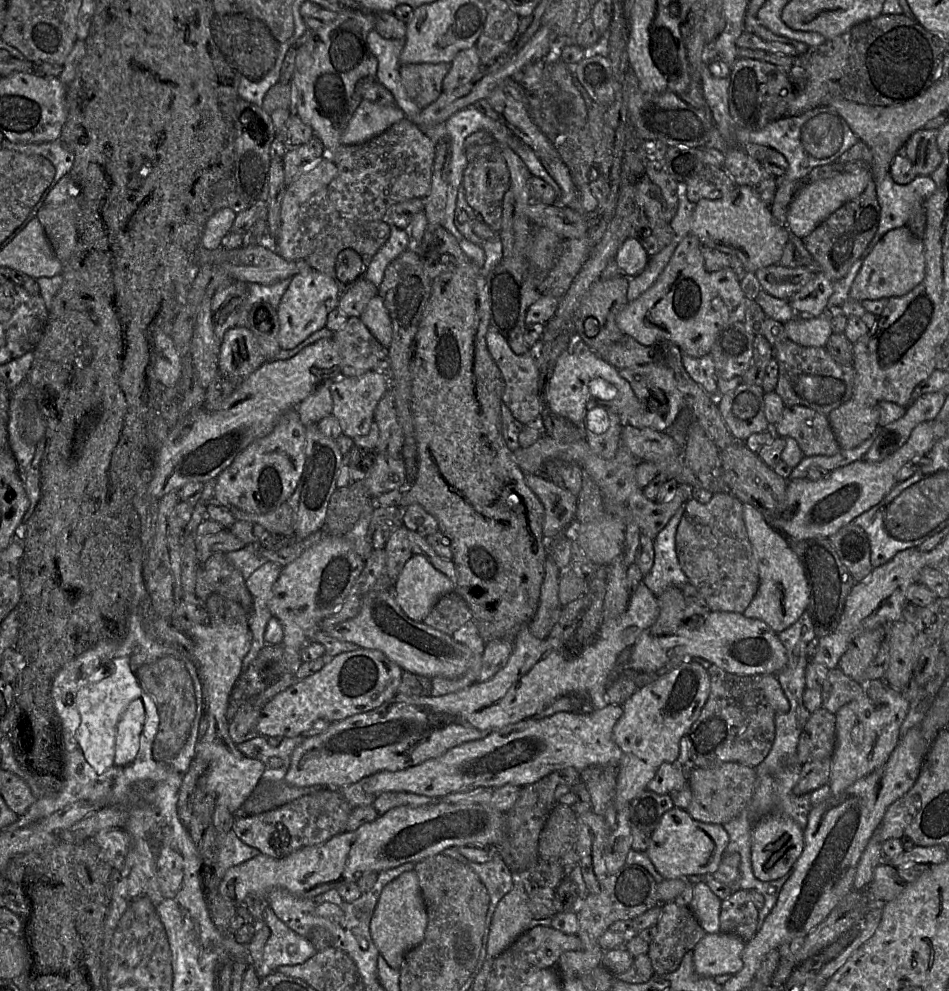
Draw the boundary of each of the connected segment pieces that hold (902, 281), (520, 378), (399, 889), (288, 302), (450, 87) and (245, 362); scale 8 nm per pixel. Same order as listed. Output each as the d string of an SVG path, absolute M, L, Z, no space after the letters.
M907 226L888 231L874 246L863 261L857 273L849 297L858 302L900 297L918 284L925 277L925 255L922 239L916 237Z
M492 329L487 331L486 344L504 380L502 403L509 408L513 417L523 426L538 424L541 402L538 387L539 371L535 359L535 350L529 350L525 354L516 355L505 338Z
M413 869L401 874L383 888L370 921L370 934L388 965L399 970L405 954L424 940L427 923L427 911L418 876Z
M304 268L292 277L288 289L278 305L278 343L283 350L291 350L326 325L328 314L338 307L340 297L335 281L312 268Z
M476 46L460 51L451 64L451 69L443 82L443 91L453 91L469 83L484 67Z
M237 326L226 331L218 360L221 376L239 384L266 361L251 330Z

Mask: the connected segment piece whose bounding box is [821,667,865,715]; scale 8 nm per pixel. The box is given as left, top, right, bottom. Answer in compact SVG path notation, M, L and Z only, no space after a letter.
M838 667L829 670L821 689L822 708L835 715L839 708L862 693L864 685L847 677Z

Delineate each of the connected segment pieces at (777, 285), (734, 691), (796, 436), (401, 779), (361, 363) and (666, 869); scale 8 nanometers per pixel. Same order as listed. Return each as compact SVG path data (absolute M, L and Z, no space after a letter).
M776 264L758 269L755 276L764 292L775 298L789 300L810 281L813 273L803 266L789 268Z
M710 665L710 693L685 740L689 767L708 768L722 762L737 762L756 768L769 754L775 739L775 712L759 685L759 676L737 676Z
M785 406L781 419L771 427L772 432L782 438L794 439L805 457L834 456L840 447L831 430L827 416L804 406Z
M608 704L590 713L559 712L552 716L527 718L496 730L486 737L465 742L443 755L400 771L380 771L362 778L359 783L366 793L378 796L383 792L410 792L432 798L469 791L478 787L501 787L512 784L523 787L537 782L555 770L573 767L578 771L590 766L614 765L617 768L622 751L613 739L613 728L623 714L623 705Z
M348 318L345 325L333 333L332 339L340 356L342 377L360 376L367 371L388 375L388 350L375 339L360 318Z
M673 807L663 814L650 835L646 855L664 879L687 878L690 875L712 875L729 844L724 826L693 819L686 809Z

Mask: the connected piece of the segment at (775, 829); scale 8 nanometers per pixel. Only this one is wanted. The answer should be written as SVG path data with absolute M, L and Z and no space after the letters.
M775 810L755 822L751 833L751 861L754 876L765 882L779 879L792 872L803 851L804 831L789 816Z

